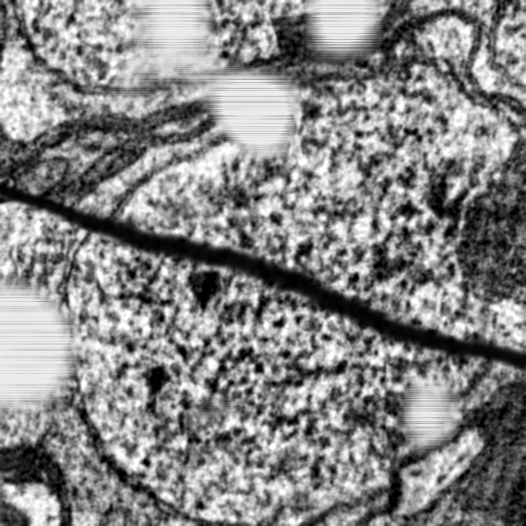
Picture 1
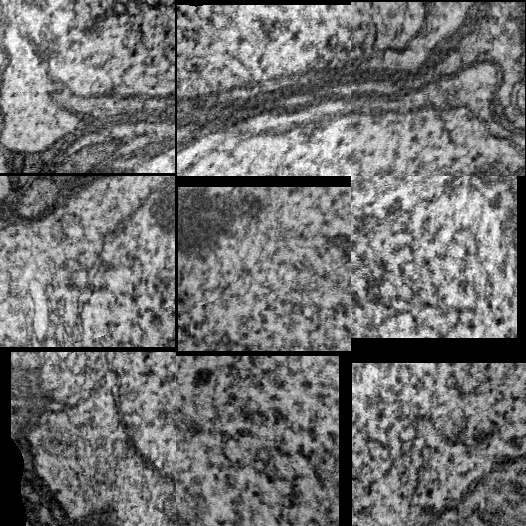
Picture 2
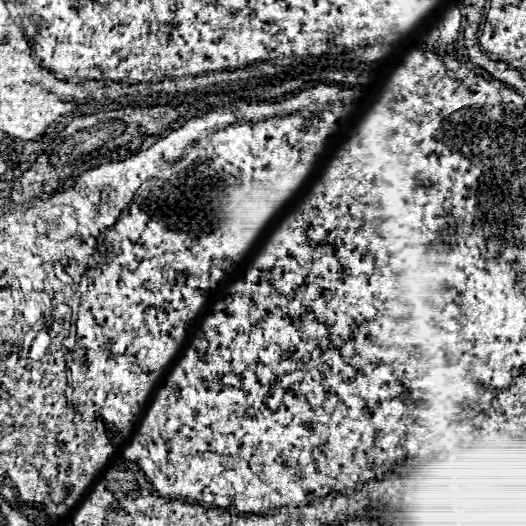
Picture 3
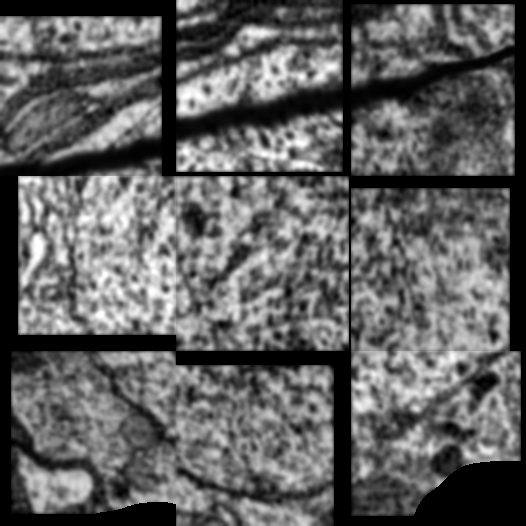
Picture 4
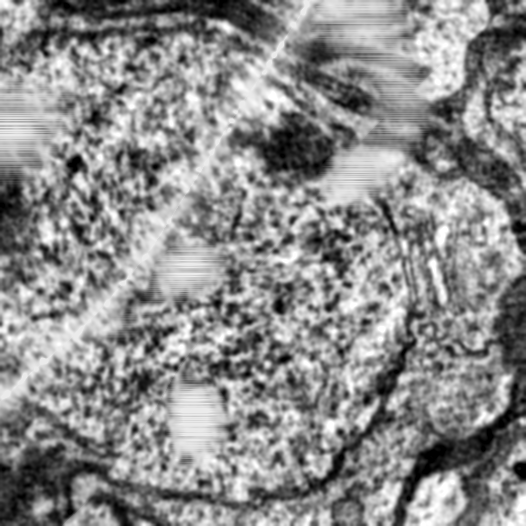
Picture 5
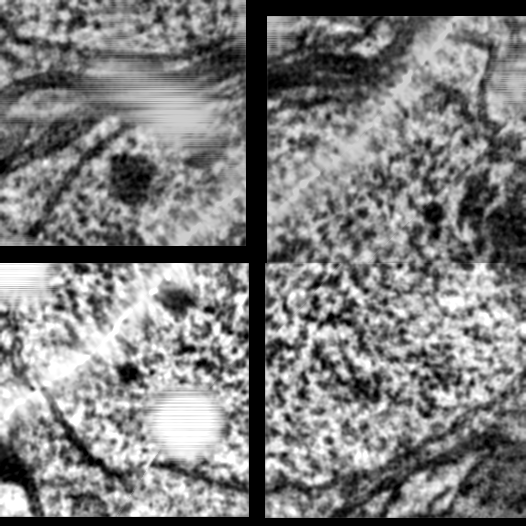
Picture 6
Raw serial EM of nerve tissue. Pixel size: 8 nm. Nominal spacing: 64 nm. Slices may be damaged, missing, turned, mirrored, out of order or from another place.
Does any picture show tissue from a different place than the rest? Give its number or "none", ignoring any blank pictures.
none

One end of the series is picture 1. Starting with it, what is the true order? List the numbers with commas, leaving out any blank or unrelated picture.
1, 6, 5, 2, 3, 4

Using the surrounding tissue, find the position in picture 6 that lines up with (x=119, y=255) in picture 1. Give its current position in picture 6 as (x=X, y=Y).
(x=69, y=272)

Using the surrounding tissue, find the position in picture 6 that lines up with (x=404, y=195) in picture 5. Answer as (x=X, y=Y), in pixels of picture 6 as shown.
(x=13, y=217)

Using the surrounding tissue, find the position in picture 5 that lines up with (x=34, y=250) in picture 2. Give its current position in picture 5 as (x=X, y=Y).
(x=439, y=198)

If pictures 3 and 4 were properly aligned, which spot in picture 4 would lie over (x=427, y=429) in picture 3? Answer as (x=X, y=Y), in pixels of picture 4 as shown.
(x=418, y=381)

